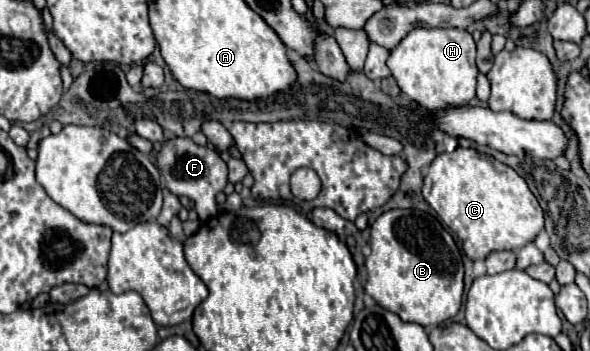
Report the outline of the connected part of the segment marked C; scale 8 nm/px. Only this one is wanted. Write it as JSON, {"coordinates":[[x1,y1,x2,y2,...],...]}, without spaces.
{"coordinates":[[473,148,439,154,424,177,422,196,440,222,461,240,471,260,485,260,493,250,519,250,545,228,543,210,527,182,509,166]]}

